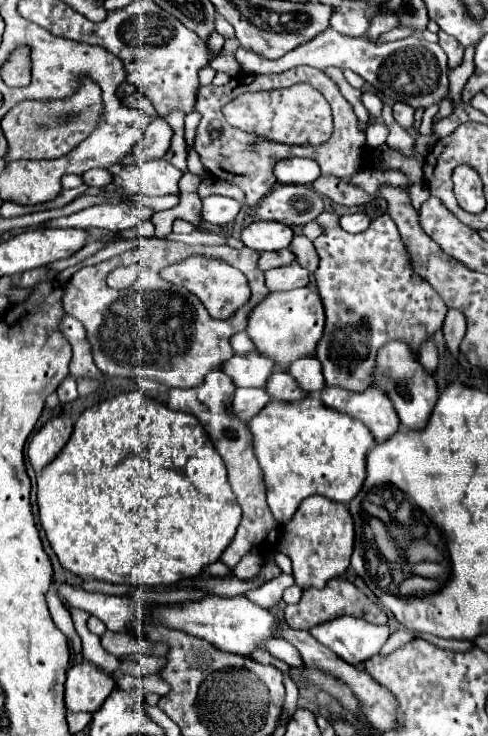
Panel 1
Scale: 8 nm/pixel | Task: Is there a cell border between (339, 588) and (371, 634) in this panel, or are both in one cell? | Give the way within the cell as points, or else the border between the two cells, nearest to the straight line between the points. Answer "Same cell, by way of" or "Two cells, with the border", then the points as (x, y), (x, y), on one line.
Two cells, with the border (309, 630), (318, 624), (326, 623), (342, 616), (363, 618), (365, 621), (373, 623), (373, 625), (391, 623)

